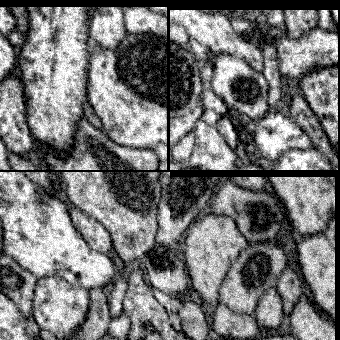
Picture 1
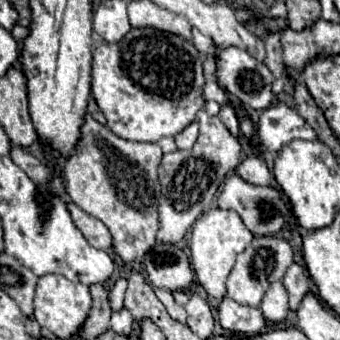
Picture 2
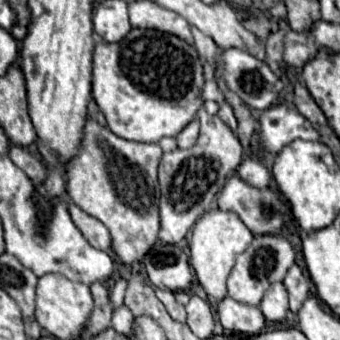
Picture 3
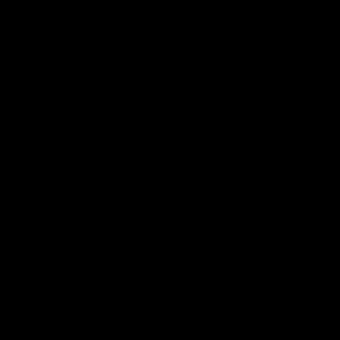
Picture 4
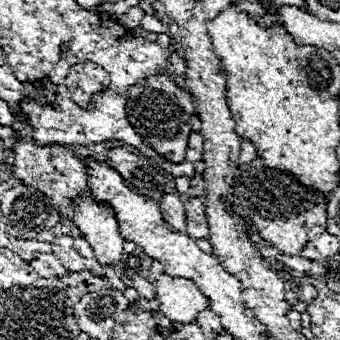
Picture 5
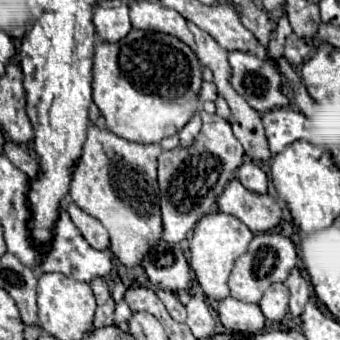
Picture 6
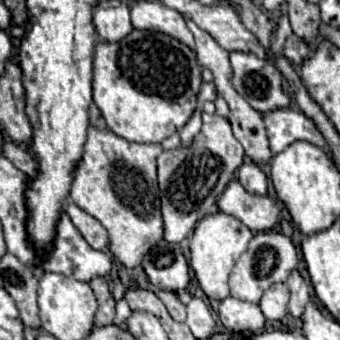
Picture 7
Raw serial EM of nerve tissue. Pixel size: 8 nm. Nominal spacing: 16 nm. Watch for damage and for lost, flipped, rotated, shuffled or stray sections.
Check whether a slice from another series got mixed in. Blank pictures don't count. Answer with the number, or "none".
5

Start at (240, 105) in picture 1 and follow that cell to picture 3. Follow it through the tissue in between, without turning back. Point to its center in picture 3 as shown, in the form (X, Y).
(255, 85)

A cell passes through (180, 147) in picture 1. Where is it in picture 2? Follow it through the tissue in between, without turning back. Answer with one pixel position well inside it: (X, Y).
(187, 138)

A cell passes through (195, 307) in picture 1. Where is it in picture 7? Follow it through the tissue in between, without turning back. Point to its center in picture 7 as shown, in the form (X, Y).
(200, 320)

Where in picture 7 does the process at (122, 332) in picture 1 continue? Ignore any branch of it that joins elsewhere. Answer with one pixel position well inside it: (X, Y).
(123, 312)

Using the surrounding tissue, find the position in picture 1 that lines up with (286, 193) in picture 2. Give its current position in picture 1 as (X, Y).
(280, 199)

